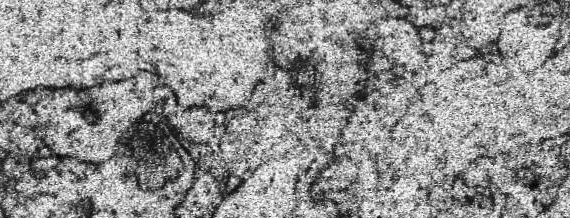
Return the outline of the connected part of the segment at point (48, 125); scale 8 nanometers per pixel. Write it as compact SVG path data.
M140 72L136 76L100 82L90 90L38 86L26 92L26 102L38 114L40 120L36 124L36 132L42 136L54 158L106 162L112 158L116 140L120 138L122 130L152 106L152 90L152 74Z

